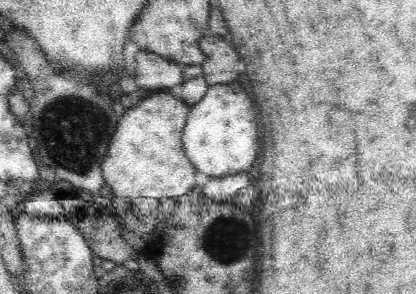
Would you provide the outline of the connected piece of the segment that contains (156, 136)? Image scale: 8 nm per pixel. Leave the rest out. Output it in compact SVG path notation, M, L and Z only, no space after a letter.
M167 91L167 93L153 93L151 97L142 99L141 103L137 103L133 109L125 111L125 115L119 119L117 131L111 139L109 151L102 165L105 185L111 187L115 197L128 197L129 199L149 197L160 202L175 201L177 197L184 197L187 193L191 193L197 186L202 189L201 185L209 180L209 176L198 172L193 167L181 145L181 133L183 133L190 107L191 105L187 105L183 98L176 99Z

